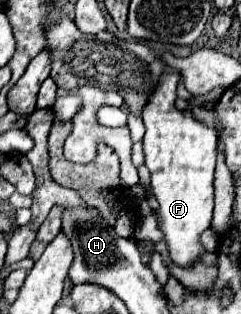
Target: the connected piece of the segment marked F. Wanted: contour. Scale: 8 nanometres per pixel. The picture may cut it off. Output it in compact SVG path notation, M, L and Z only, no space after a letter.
M166 73L158 87L154 89L148 105L142 111L146 135L144 135L144 155L146 155L146 167L150 171L150 189L158 201L158 209L154 211L158 229L164 235L170 259L178 267L190 267L194 265L200 255L206 251L200 237L206 229L210 229L212 223L212 211L214 211L214 167L216 167L216 131L194 121L192 115L184 115L176 109L176 85L178 85L178 73Z

